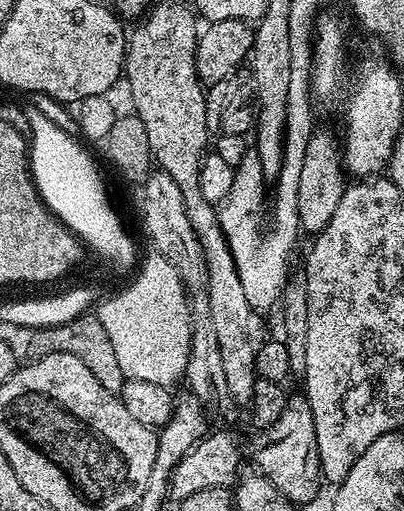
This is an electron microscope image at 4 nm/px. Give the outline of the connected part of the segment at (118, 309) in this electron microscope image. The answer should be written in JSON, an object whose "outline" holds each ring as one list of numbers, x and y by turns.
{"outline":[[150,256,142,258,131,281,135,282,103,306,100,304,97,315,105,331,109,331,109,343,113,343,124,378,171,387,178,377,180,380,186,374,193,321,189,316,189,297,179,273,164,257]]}

